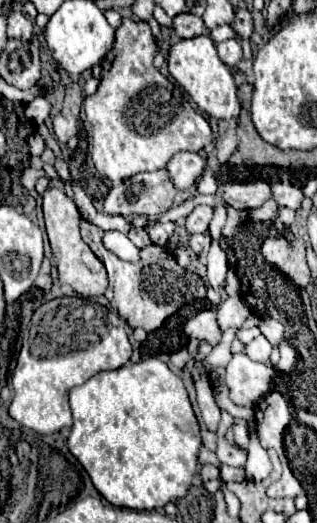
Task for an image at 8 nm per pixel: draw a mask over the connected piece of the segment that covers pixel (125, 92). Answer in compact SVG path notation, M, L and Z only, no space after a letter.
M123 18L121 26L115 32L115 44L107 52L107 58L101 62L103 72L99 88L93 96L85 98L87 120L93 126L93 164L109 180L127 180L139 172L153 172L165 168L165 164L173 158L175 152L199 152L213 142L209 122L193 110L193 106L185 100L183 90L177 84L169 82L157 68L153 68L155 52L157 44L151 36L149 24L143 20Z

